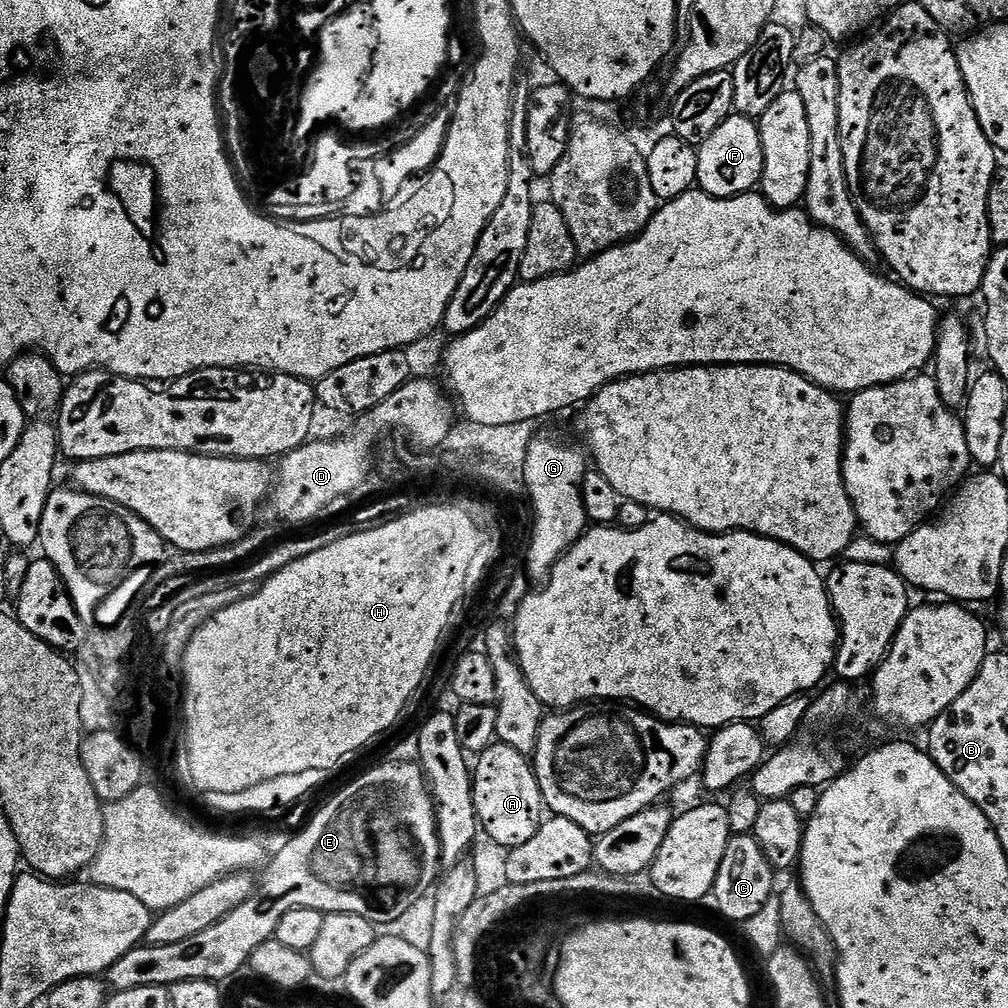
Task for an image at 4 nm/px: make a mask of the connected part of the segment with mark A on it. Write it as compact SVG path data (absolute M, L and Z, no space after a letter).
M499 742L491 744L474 760L472 793L477 825L489 841L509 850L530 842L538 834L546 816L544 799L536 781L536 769L529 757L522 755L514 746Z

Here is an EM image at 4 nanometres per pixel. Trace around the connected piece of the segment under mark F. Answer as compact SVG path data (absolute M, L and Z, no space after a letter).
M733 114L727 116L698 146L698 174L696 184L699 191L715 196L717 200L728 200L731 196L742 196L751 193L760 183L764 169L762 158L762 138L760 125L753 117Z

